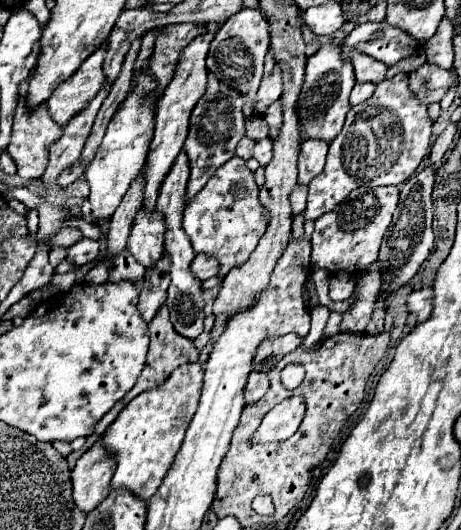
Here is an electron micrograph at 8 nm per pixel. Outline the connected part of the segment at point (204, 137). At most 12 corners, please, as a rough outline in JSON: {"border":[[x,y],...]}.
{"border":[[209,76],[183,146],[185,204],[245,136],[247,96]]}

